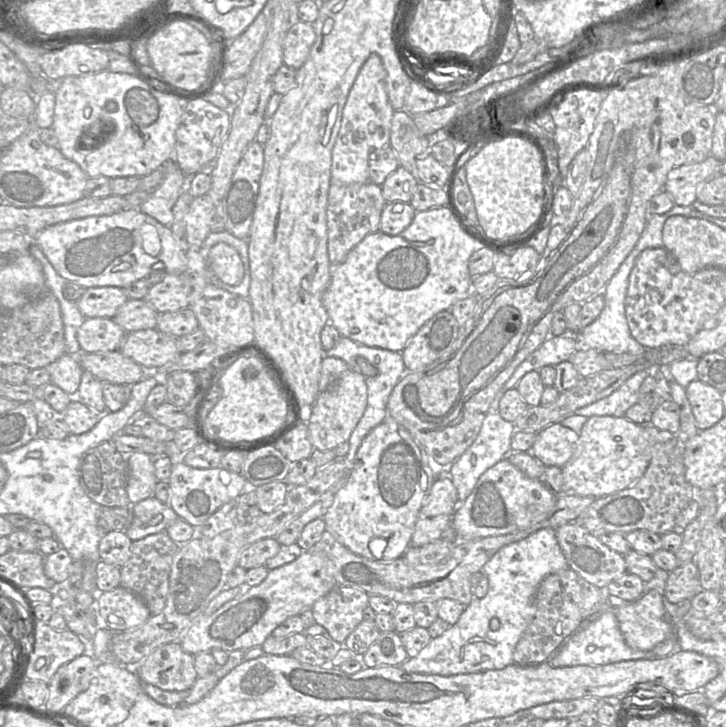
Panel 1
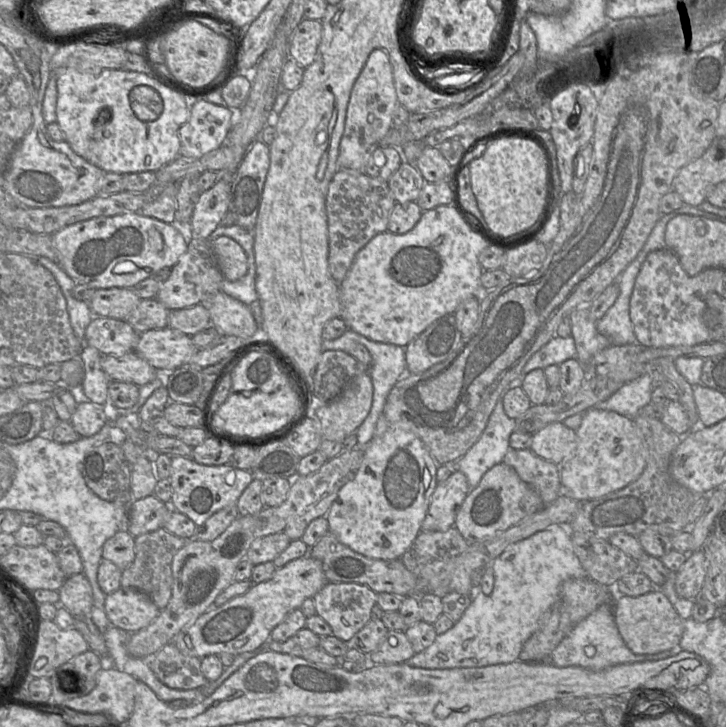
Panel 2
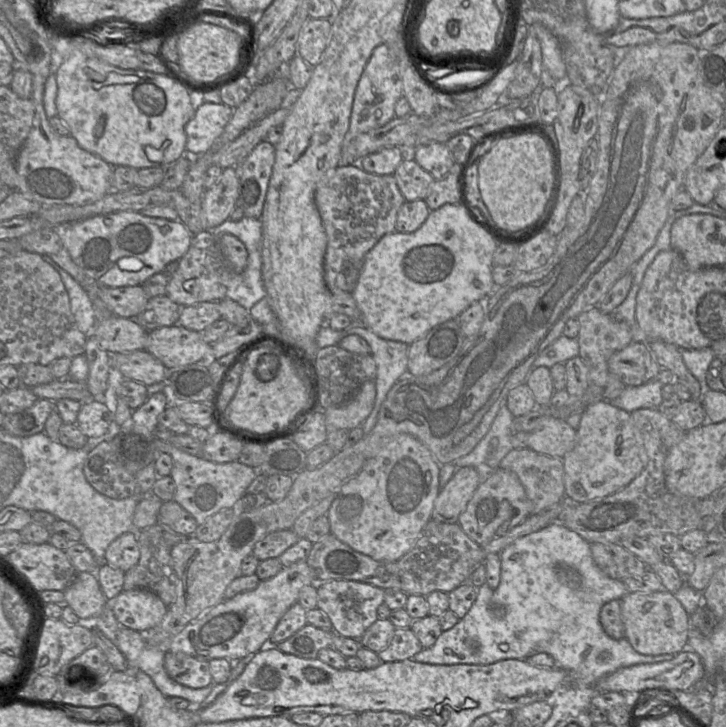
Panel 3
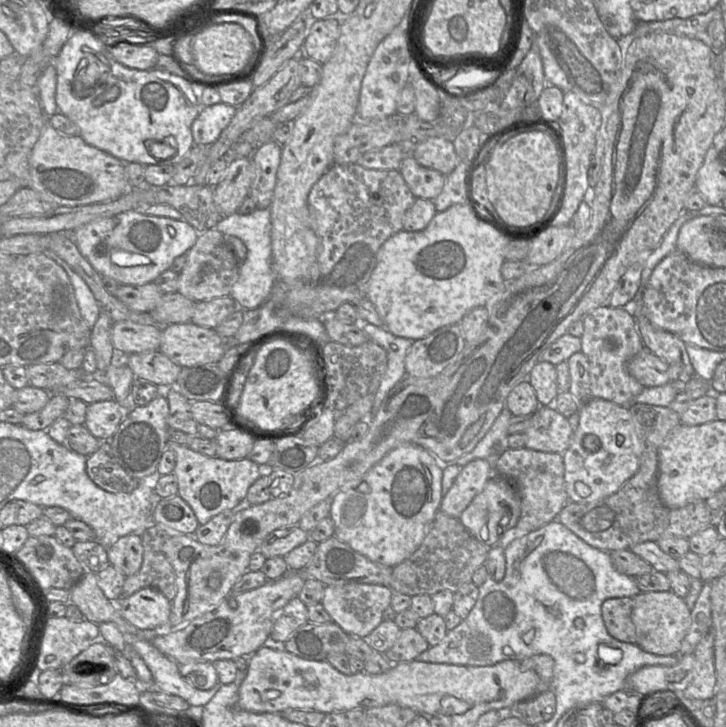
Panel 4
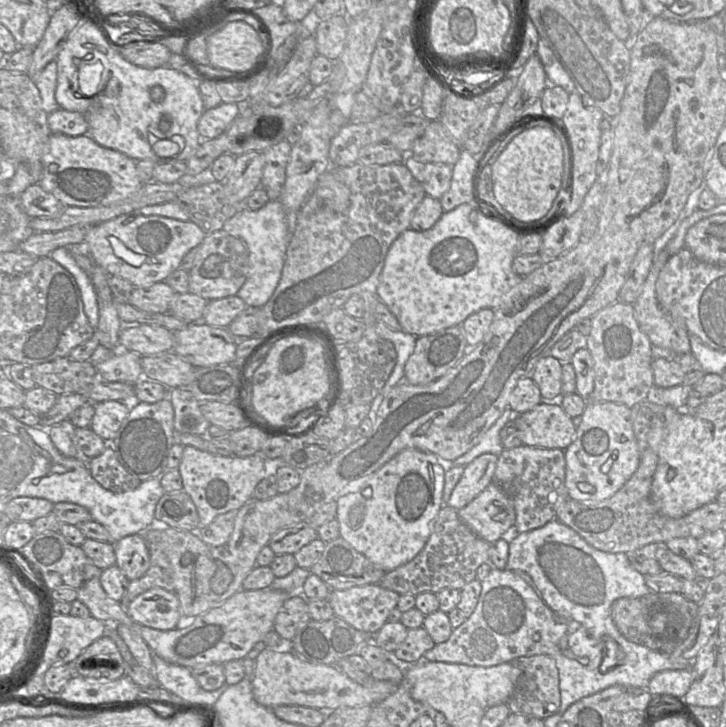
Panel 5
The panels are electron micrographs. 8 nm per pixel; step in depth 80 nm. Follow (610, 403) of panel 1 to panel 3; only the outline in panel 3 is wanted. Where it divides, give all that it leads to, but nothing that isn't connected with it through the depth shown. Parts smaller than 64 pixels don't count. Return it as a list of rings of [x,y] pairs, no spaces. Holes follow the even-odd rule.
[[[654,378],[639,386],[626,386],[616,399],[609,401],[613,406],[629,413],[641,408],[655,408],[663,402],[662,384]]]

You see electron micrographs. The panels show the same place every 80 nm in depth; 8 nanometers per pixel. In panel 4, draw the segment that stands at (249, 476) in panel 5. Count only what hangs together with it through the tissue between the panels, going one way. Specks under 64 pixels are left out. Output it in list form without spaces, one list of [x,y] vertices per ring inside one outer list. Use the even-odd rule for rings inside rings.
[[[169,441],[166,450],[172,450],[176,456],[173,470],[178,482],[178,492],[184,501],[193,509],[200,525],[225,510],[231,510],[241,503],[248,489],[260,477],[259,465],[248,458],[224,460],[209,457],[190,449],[186,445]]]

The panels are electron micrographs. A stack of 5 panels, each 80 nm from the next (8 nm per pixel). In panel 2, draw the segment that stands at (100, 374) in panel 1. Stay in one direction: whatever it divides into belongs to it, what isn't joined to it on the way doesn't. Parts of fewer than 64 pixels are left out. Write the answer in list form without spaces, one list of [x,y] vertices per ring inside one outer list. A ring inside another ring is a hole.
[[[135,351],[120,356],[102,355],[101,366],[110,381],[143,386],[157,378],[157,370]]]

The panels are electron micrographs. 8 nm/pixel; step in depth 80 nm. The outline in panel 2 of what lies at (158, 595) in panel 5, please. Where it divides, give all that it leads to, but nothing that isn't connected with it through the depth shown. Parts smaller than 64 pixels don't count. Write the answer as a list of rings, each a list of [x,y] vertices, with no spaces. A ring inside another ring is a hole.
[[[122,586],[106,595],[104,607],[110,623],[127,632],[145,628],[160,612],[147,594]]]

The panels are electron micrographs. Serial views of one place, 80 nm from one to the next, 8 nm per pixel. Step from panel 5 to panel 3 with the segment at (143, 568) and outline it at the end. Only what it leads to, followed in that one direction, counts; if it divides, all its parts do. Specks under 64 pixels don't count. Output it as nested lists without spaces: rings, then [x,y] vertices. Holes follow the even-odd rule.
[[[128,531],[109,544],[105,552],[104,562],[126,572],[138,563],[139,558],[137,532]]]

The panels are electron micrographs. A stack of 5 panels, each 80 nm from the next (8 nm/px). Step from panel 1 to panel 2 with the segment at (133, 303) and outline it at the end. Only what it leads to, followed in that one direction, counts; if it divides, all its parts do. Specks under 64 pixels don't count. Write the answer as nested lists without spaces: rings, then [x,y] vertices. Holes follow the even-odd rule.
[[[156,298],[141,299],[126,321],[138,333],[161,329],[167,327],[170,311]]]

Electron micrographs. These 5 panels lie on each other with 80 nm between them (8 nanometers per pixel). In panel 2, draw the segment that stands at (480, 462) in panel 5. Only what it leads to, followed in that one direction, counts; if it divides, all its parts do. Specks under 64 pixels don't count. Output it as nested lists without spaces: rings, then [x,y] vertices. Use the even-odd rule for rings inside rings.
[[[454,470],[445,481],[438,483],[421,531],[444,532],[453,527],[457,512],[470,491],[466,476],[459,470]]]

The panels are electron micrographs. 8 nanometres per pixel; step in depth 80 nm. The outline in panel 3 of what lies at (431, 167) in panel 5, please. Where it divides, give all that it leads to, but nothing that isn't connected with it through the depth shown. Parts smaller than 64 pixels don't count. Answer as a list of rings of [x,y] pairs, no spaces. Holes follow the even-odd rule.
[[[406,151],[405,159],[393,175],[406,202],[425,200],[428,196],[428,188],[436,181],[410,156],[410,151]]]

